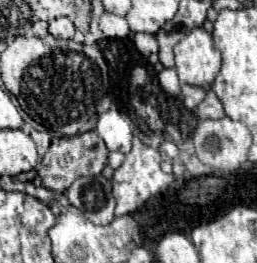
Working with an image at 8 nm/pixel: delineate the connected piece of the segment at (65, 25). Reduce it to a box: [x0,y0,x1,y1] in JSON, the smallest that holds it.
[49,18,75,40]

